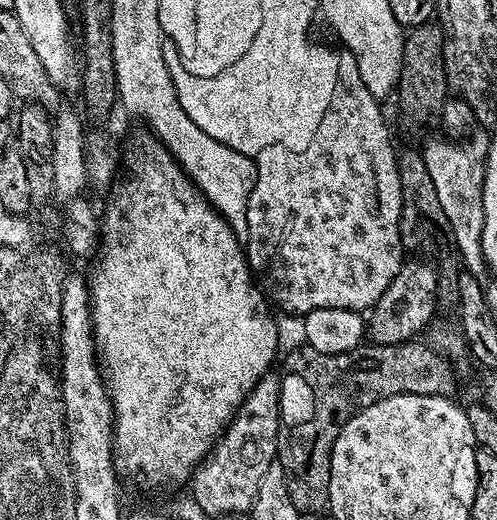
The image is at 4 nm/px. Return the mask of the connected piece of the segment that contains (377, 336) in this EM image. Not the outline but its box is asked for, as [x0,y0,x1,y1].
[368,260,439,345]

